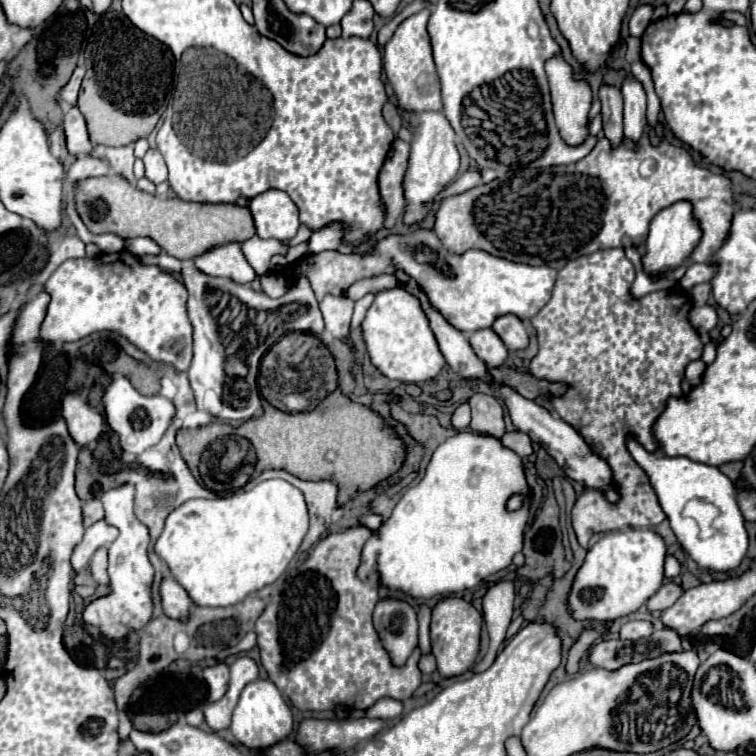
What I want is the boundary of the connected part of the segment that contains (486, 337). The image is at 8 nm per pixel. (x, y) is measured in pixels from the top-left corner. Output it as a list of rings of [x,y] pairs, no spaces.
[[[486,328],[482,332],[472,332],[468,336],[468,340],[470,340],[470,346],[474,348],[476,356],[480,360],[484,360],[488,366],[500,368],[500,366],[506,364],[506,360],[508,360],[508,348],[504,348],[500,336],[494,330]]]

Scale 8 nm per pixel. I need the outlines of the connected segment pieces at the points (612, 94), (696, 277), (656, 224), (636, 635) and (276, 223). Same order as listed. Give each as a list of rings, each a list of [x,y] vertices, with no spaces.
[[[602,84],[598,90],[598,96],[602,100],[602,116],[604,116],[604,134],[612,144],[618,144],[622,140],[622,94],[616,86]]]
[[[692,262],[692,264],[688,266],[686,276],[680,280],[678,288],[682,288],[682,290],[686,290],[686,292],[688,292],[694,284],[700,284],[700,282],[710,282],[714,274],[716,274],[716,266],[714,266],[714,264],[708,264],[708,262],[702,262],[702,264]]]
[[[678,200],[672,206],[660,210],[652,218],[650,230],[646,236],[646,254],[642,256],[644,272],[652,278],[652,282],[658,282],[662,278],[662,274],[688,262],[688,258],[694,252],[694,248],[698,246],[700,238],[702,238],[702,228],[700,228],[700,222],[692,214],[692,202]]]
[[[634,620],[634,622],[626,622],[620,628],[620,640],[640,640],[650,636],[650,632],[654,630],[654,626],[646,620]]]
[[[270,190],[250,200],[250,212],[256,222],[260,238],[274,238],[286,242],[296,236],[300,228],[298,208],[286,192]]]

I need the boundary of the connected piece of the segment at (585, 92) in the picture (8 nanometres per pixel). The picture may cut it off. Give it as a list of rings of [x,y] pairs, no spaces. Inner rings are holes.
[[[552,56],[546,60],[546,74],[552,92],[552,110],[556,118],[556,126],[560,130],[562,140],[568,146],[580,146],[590,134],[590,106],[592,106],[592,88],[588,80],[576,80],[570,64],[562,56]]]

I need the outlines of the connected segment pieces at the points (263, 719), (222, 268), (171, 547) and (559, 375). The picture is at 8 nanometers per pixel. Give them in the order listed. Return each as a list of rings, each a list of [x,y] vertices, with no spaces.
[[[254,680],[246,684],[240,694],[238,706],[234,708],[230,732],[240,744],[250,744],[250,748],[266,748],[266,744],[276,744],[292,732],[292,712],[282,698],[280,690],[270,680]]]
[[[226,244],[222,248],[214,248],[214,252],[206,252],[194,258],[194,264],[208,276],[228,278],[242,286],[248,286],[256,278],[254,268],[246,262],[238,244]]]
[[[264,480],[252,490],[240,490],[228,498],[186,500],[166,516],[164,530],[154,544],[154,552],[166,562],[172,574],[164,576],[160,582],[164,614],[182,620],[192,602],[198,606],[230,606],[242,602],[248,594],[262,590],[284,574],[290,560],[298,552],[298,546],[302,544],[306,532],[308,510],[304,496],[286,480]]]
[[[608,248],[608,250],[598,250],[598,252],[594,252],[594,254],[588,254],[588,256],[580,256],[580,258],[572,260],[572,262],[568,262],[568,264],[558,272],[556,286],[554,286],[554,292],[552,292],[550,302],[548,302],[548,304],[538,312],[538,316],[534,316],[534,320],[532,320],[532,326],[534,326],[536,332],[538,332],[538,346],[540,346],[540,350],[538,350],[538,356],[532,358],[532,362],[530,362],[530,366],[528,366],[530,374],[532,374],[534,378],[538,378],[538,380],[564,382],[564,384],[568,386],[566,392],[564,392],[562,396],[550,396],[550,406],[552,406],[552,410],[558,412],[558,416],[560,416],[564,422],[568,422],[570,426],[574,426],[574,428],[578,430],[578,434],[586,440],[586,444],[592,448],[592,452],[594,452],[596,456],[600,456],[602,460],[608,462],[608,466],[610,466],[610,470],[612,470],[612,482],[614,482],[614,486],[616,486],[616,490],[618,490],[618,494],[620,494],[618,502],[608,502],[608,500],[606,500],[606,494],[604,494],[602,490],[584,488],[582,494],[576,498],[576,504],[574,504],[574,508],[572,508],[572,526],[574,526],[574,532],[576,532],[576,536],[578,536],[580,546],[584,546],[584,548],[588,548],[588,540],[590,540],[592,534],[596,534],[596,532],[614,532],[614,530],[626,530],[626,528],[648,528],[648,526],[658,526],[658,524],[666,518],[666,514],[662,514],[662,508],[660,508],[660,504],[658,504],[656,492],[652,490],[652,486],[650,486],[650,482],[648,482],[646,472],[644,472],[644,470],[634,462],[634,458],[630,456],[630,452],[628,452],[628,448],[626,448],[626,440],[628,440],[628,436],[634,436],[634,440],[640,442],[640,444],[644,446],[644,450],[648,450],[648,452],[658,452],[658,450],[660,450],[658,442],[654,440],[652,426],[654,426],[656,418],[664,412],[668,400],[670,400],[670,398],[680,398],[680,396],[682,396],[684,368],[686,368],[688,362],[700,360],[700,358],[702,358],[702,350],[704,350],[704,344],[702,344],[702,340],[700,340],[700,334],[694,330],[694,326],[692,326],[690,320],[688,320],[688,312],[690,312],[690,308],[692,308],[692,300],[690,300],[690,296],[688,296],[686,292],[682,292],[682,290],[676,288],[676,284],[678,284],[680,278],[672,276],[672,280],[668,282],[668,286],[666,286],[664,290],[652,292],[652,294],[648,294],[648,296],[644,296],[644,298],[634,298],[634,296],[632,296],[630,288],[632,288],[634,278],[636,278],[636,270],[634,270],[632,262],[626,258],[626,254],[624,254],[622,248]]]

